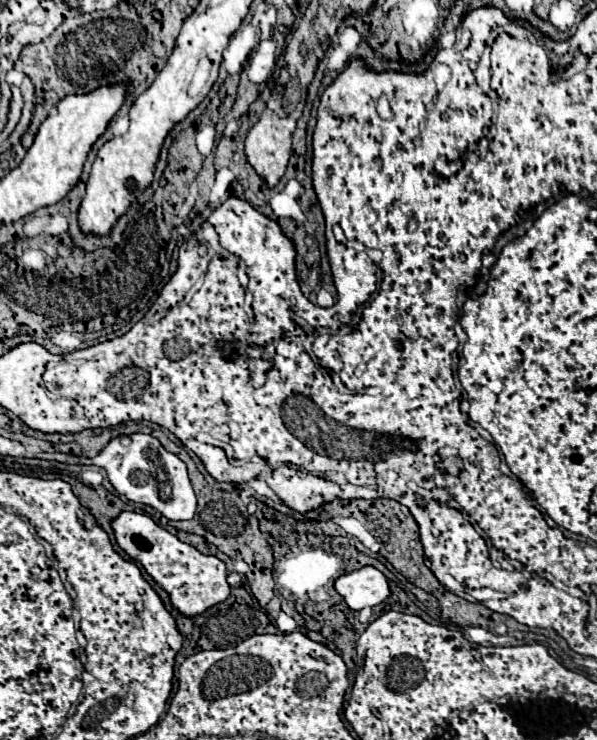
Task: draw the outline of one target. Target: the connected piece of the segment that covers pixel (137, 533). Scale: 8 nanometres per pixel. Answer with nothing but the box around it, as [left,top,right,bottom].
[113,511,229,615]

